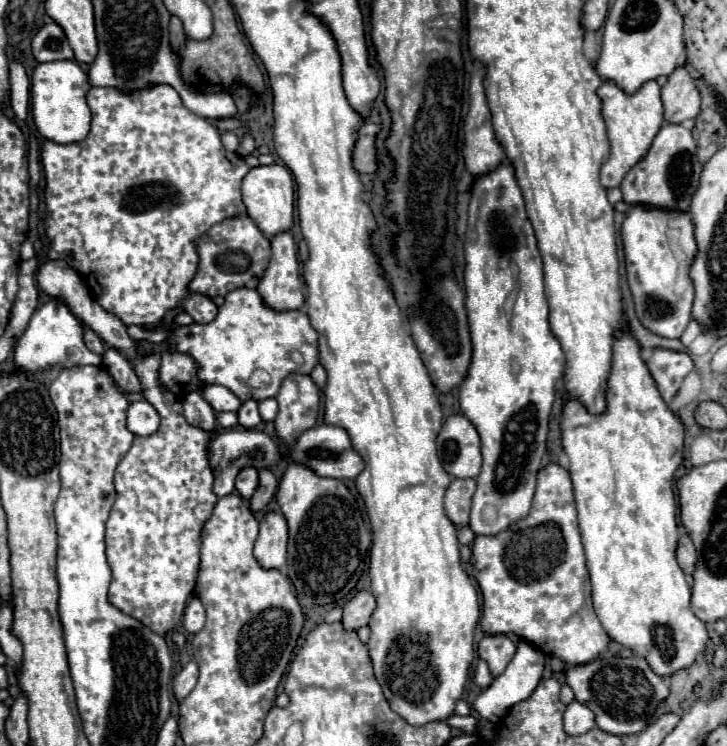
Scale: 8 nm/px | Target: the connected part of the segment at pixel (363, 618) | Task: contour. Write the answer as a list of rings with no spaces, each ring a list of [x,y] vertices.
[[[363,588],[351,598],[343,608],[343,626],[345,630],[357,630],[369,624],[369,618],[375,610],[375,596],[369,588]]]

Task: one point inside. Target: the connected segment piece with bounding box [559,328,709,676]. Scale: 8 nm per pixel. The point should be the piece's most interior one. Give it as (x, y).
(623, 460)

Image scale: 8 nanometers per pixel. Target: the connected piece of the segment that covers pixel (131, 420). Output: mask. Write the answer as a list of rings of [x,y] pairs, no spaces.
[[[139,400],[129,406],[127,412],[127,428],[135,436],[151,436],[159,428],[159,414],[157,410],[147,402]]]

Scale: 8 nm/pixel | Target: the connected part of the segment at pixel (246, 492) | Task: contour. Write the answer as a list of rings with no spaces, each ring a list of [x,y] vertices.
[[[243,468],[243,470],[237,474],[235,488],[237,488],[237,492],[239,492],[243,498],[251,498],[251,494],[253,494],[255,488],[257,488],[257,470],[255,470],[255,468]]]

